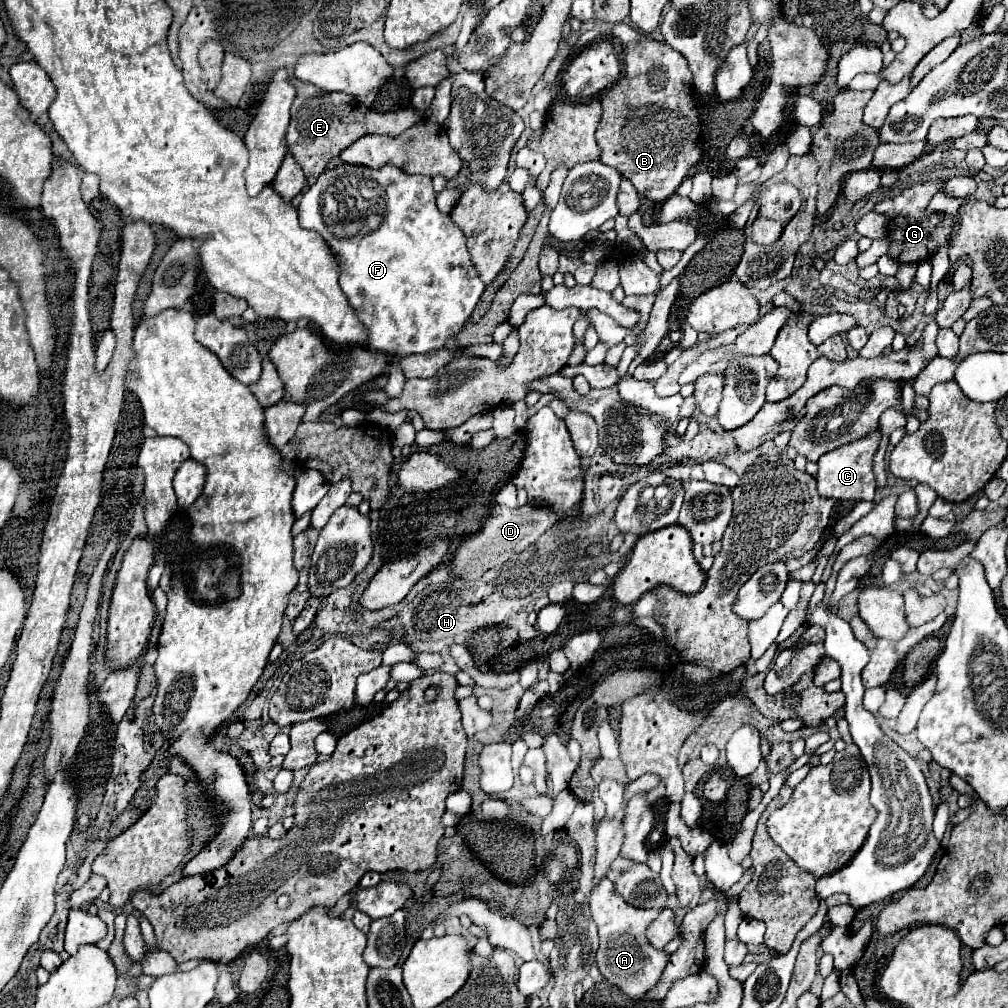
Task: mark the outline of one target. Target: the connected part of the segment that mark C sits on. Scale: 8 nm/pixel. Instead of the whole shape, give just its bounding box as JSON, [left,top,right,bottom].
[818,428,882,500]

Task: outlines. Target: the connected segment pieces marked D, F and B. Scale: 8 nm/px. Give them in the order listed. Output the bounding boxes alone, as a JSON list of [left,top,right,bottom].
[[454,504,564,580],[298,164,486,360],[596,22,702,200]]

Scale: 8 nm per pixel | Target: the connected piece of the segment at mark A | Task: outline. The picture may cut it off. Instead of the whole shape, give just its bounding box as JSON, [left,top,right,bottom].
[590,878,670,1000]

